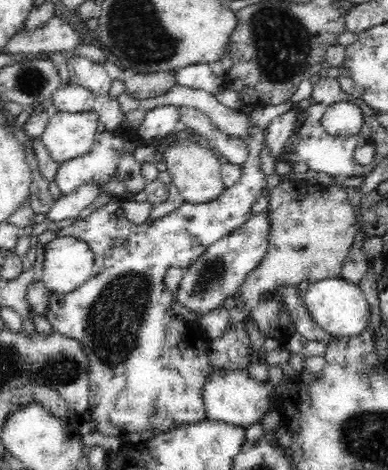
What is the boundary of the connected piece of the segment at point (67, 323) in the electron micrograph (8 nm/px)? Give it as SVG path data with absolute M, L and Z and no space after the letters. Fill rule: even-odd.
M253 122L249 133L253 137L247 145L249 157L242 165L240 179L226 188L220 197L208 203L184 202L154 223L147 220L138 225L126 219L122 210L124 199L106 203L85 219L76 218L70 227L58 228L57 237L74 237L89 244L95 255L90 277L77 290L69 294L49 295L49 304L43 313L52 331L79 341L88 358L89 409L96 429L102 435L125 437L128 433L151 430L165 432L182 424L193 424L206 419L202 388L208 375L208 349L212 339L200 329L199 323L182 323L172 312L174 295L164 282L169 267L186 269L205 251L250 219L251 208L260 197L266 183L272 183L262 170L260 158L264 149L265 130Z

